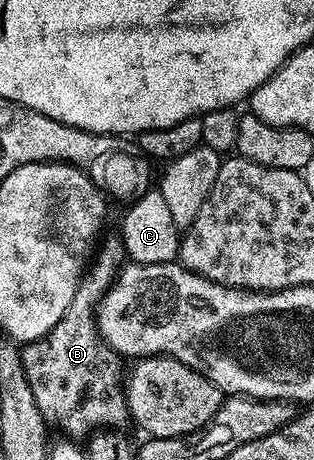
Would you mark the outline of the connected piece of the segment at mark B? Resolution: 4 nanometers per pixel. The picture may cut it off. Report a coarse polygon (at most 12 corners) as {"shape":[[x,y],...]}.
{"shape":[[113,236],[49,334],[19,354],[50,427],[130,421],[123,358],[95,307],[126,258]]}

